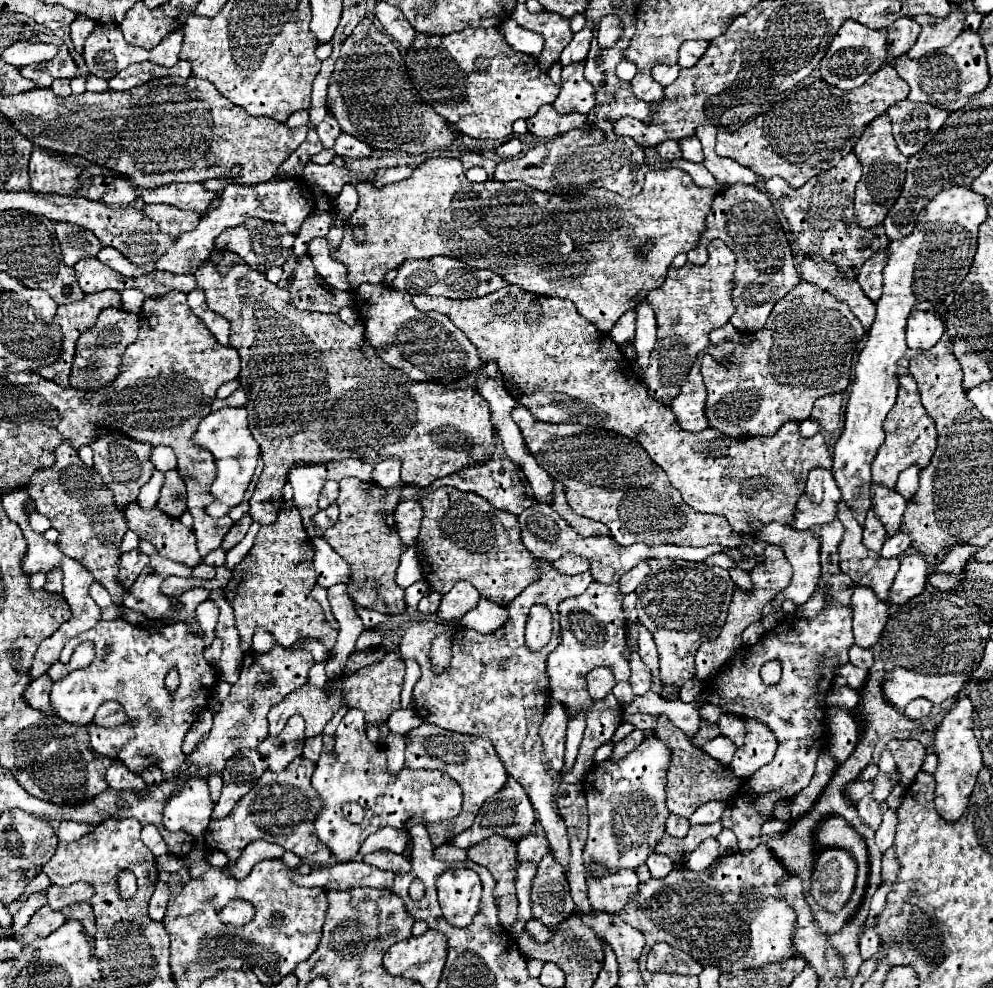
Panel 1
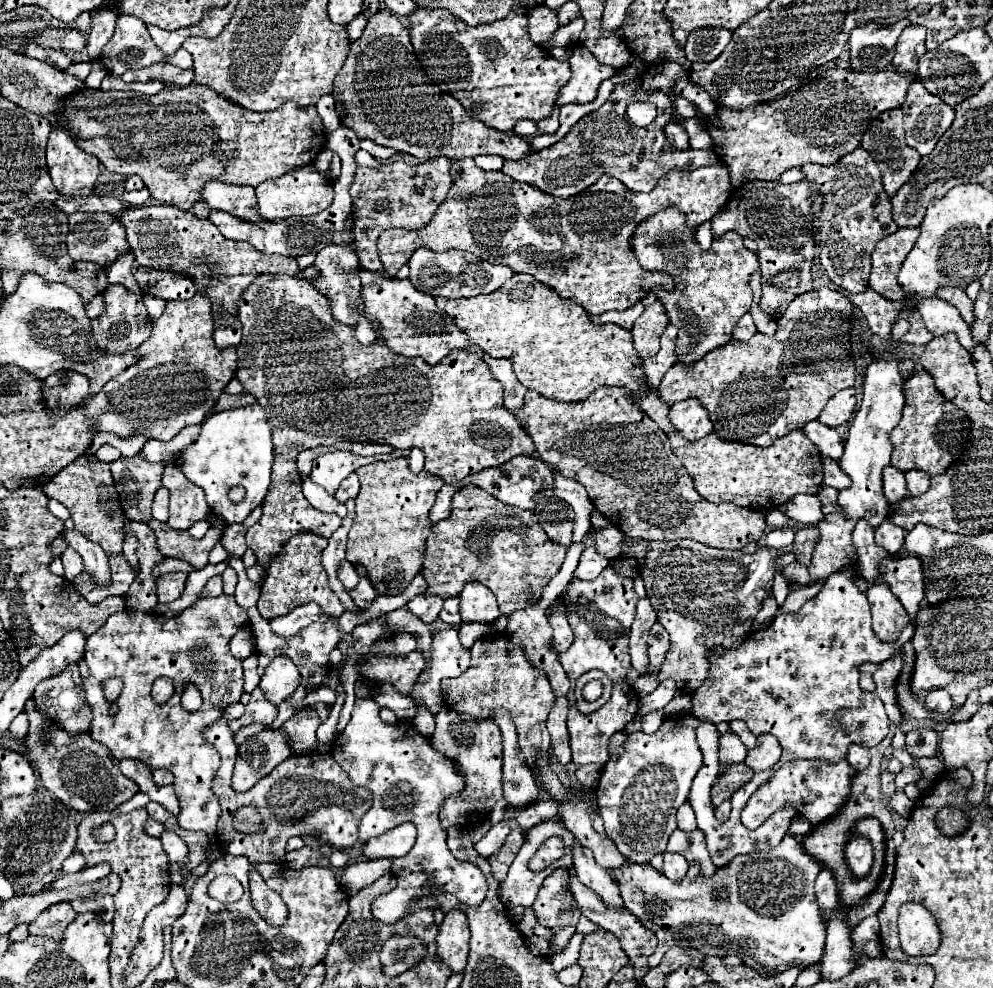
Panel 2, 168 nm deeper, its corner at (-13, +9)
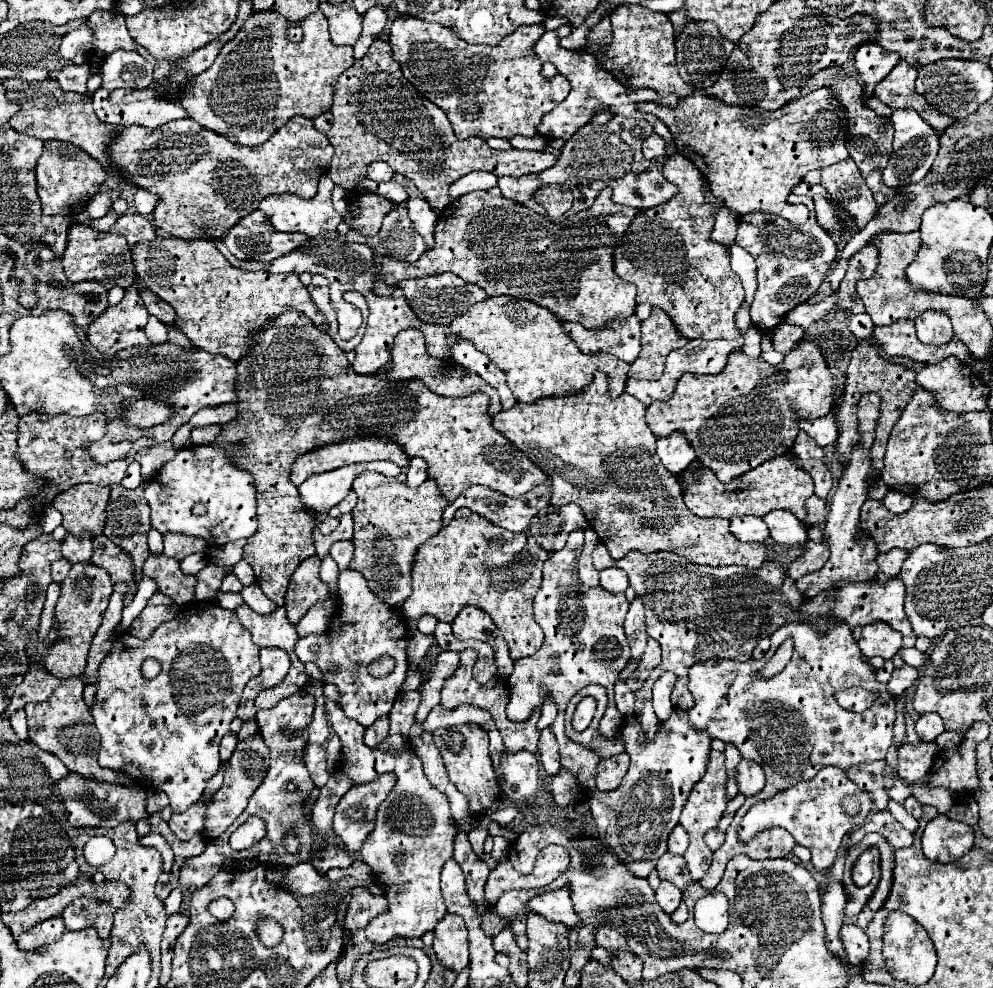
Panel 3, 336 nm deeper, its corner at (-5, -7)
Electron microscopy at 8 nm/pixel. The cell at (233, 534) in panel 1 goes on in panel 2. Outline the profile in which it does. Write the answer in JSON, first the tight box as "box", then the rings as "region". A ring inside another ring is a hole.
{"box":[222,524,246,556],"region":[[[230,524],[224,528],[224,536],[222,536],[222,546],[226,548],[226,552],[230,556],[242,556],[246,552],[246,542],[244,542],[244,528],[242,524]]]}

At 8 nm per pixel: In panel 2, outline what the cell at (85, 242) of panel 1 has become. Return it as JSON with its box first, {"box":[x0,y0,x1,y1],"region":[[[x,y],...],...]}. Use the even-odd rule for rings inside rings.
{"box":[68,212,130,268],"region":[[[74,212],[68,216],[68,254],[72,260],[84,260],[84,262],[96,262],[102,268],[112,266],[118,256],[124,256],[130,252],[130,244],[126,240],[124,226],[110,214],[92,214],[92,212]]]}

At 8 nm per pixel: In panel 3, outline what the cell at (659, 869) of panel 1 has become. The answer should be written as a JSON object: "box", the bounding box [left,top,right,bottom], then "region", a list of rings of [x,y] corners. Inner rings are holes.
{"box":[656,880,682,914],"region":[[[662,880],[660,886],[658,886],[658,890],[656,890],[656,902],[662,906],[662,910],[668,912],[668,914],[672,914],[678,908],[680,900],[682,900],[682,892],[674,884]]]}

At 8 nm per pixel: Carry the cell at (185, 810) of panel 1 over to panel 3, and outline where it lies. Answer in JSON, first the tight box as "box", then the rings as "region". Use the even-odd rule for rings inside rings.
{"box":[90,602,260,812],"region":[[[216,602],[190,604],[190,610],[180,612],[174,620],[158,626],[146,640],[124,632],[112,642],[112,652],[100,662],[98,678],[94,682],[96,696],[90,708],[94,724],[102,736],[98,764],[102,768],[134,776],[136,784],[144,788],[166,792],[170,808],[174,812],[184,812],[202,796],[208,778],[220,766],[220,738],[228,732],[230,722],[236,718],[236,708],[246,680],[258,676],[260,672],[260,648],[252,642],[250,632],[238,624],[234,610],[224,610]],[[122,640],[134,642],[134,646],[124,646]],[[146,658],[154,658],[162,664],[162,672],[154,680],[146,680],[140,672]]]}

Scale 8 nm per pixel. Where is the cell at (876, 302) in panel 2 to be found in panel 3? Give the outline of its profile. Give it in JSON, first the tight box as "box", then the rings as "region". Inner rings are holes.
{"box":[872,320,974,364],"region":[[[896,320],[888,326],[876,326],[872,332],[872,338],[876,346],[886,354],[886,356],[906,356],[912,358],[914,362],[922,364],[932,364],[932,362],[942,362],[948,356],[958,356],[962,362],[974,362],[974,356],[970,356],[968,348],[954,336],[950,344],[944,346],[924,346],[916,340],[914,332],[914,322],[912,320]]]}

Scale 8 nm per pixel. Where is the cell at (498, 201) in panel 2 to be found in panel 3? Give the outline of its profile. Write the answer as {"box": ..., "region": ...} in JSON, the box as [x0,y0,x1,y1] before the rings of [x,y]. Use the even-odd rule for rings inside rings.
{"box":[380,186,640,328],"region":[[[494,186],[490,190],[470,192],[460,196],[456,202],[450,202],[438,216],[434,232],[434,248],[424,252],[416,262],[398,262],[390,256],[382,256],[380,278],[388,286],[396,286],[402,278],[422,278],[430,274],[452,272],[466,282],[472,282],[484,288],[490,296],[514,294],[516,298],[526,298],[538,306],[550,308],[562,322],[580,322],[584,328],[604,328],[610,322],[622,322],[634,314],[636,308],[636,286],[624,282],[614,274],[612,254],[618,242],[622,240],[626,228],[640,212],[636,208],[614,204],[610,190],[602,190],[592,208],[578,212],[562,222],[554,222],[546,216],[536,214],[534,210],[520,206],[518,202],[506,200],[500,196],[500,190]]]}

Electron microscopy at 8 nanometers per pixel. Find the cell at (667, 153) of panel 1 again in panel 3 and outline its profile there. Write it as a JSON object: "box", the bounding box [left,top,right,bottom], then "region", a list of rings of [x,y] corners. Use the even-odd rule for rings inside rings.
{"box":[644,134,666,160],"region":[[[658,134],[648,136],[648,138],[644,140],[644,156],[646,156],[648,160],[666,156],[666,142],[664,142]]]}

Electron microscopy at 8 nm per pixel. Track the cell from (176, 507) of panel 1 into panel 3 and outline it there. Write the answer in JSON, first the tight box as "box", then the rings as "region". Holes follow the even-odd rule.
{"box":[164,532,206,560],"region":[[[176,532],[164,534],[164,554],[172,556],[176,560],[182,560],[184,556],[188,556],[192,552],[204,552],[204,548],[206,548],[206,540],[202,540],[202,538],[176,534]]]}

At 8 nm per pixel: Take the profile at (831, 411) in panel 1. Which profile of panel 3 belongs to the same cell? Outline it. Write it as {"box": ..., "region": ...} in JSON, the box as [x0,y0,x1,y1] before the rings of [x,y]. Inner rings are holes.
{"box":[802,414,838,446],"region":[[[826,414],[816,420],[802,420],[802,430],[818,444],[818,446],[828,446],[834,444],[838,438],[838,428],[836,428],[836,418],[834,414]]]}

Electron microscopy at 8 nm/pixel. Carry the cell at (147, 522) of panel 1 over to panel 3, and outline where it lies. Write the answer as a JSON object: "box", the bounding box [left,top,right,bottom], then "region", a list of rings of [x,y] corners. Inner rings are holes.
{"box":[142,554,196,604],"region":[[[150,554],[144,562],[142,572],[158,582],[158,590],[170,596],[176,604],[188,604],[194,600],[196,576],[184,574],[180,570],[180,562],[172,560],[166,554]]]}

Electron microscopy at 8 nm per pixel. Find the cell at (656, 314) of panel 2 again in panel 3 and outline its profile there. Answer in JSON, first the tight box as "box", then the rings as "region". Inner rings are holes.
{"box":[628,308,688,380],"region":[[[652,308],[648,320],[642,322],[642,350],[630,364],[628,376],[640,380],[658,380],[658,376],[662,376],[666,354],[682,348],[686,342],[688,338],[676,332],[672,320],[660,308]]]}

